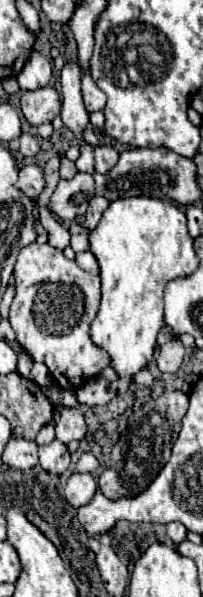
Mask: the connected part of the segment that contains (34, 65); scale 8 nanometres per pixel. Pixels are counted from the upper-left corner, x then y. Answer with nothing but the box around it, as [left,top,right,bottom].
[18,49,52,91]

